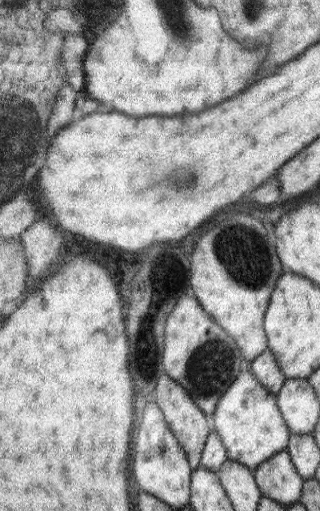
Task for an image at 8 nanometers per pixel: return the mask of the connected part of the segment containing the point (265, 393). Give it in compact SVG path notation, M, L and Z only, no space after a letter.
M252 370L244 372L236 380L220 401L216 413L211 416L214 429L228 446L231 459L254 469L271 460L277 453L288 450L295 434L280 407L278 394L260 381Z

